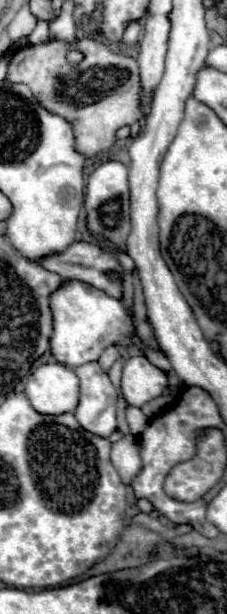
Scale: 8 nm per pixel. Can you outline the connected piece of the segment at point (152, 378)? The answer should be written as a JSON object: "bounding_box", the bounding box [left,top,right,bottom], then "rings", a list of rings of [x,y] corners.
{"bounding_box":[121,355,167,407],"rings":[[[145,355],[127,359],[121,375],[121,397],[129,407],[143,407],[147,401],[167,393],[167,375],[149,363]]]}

